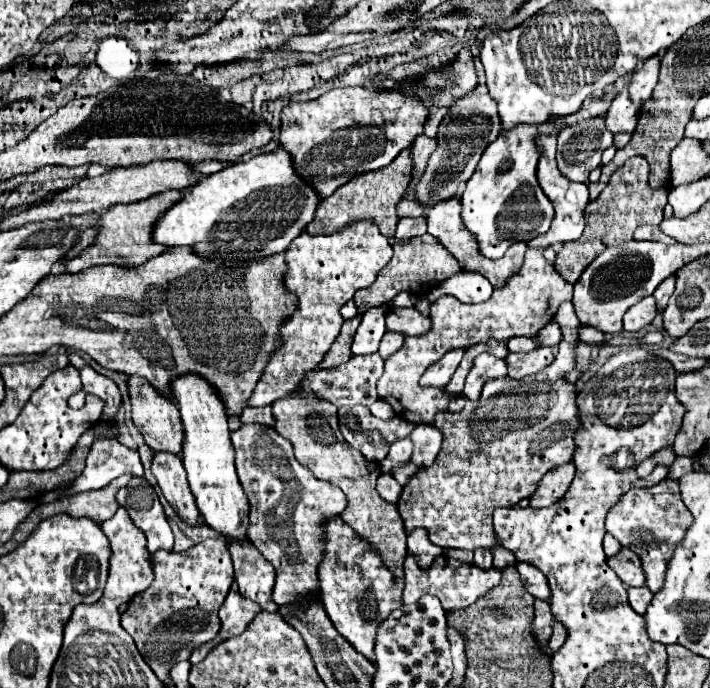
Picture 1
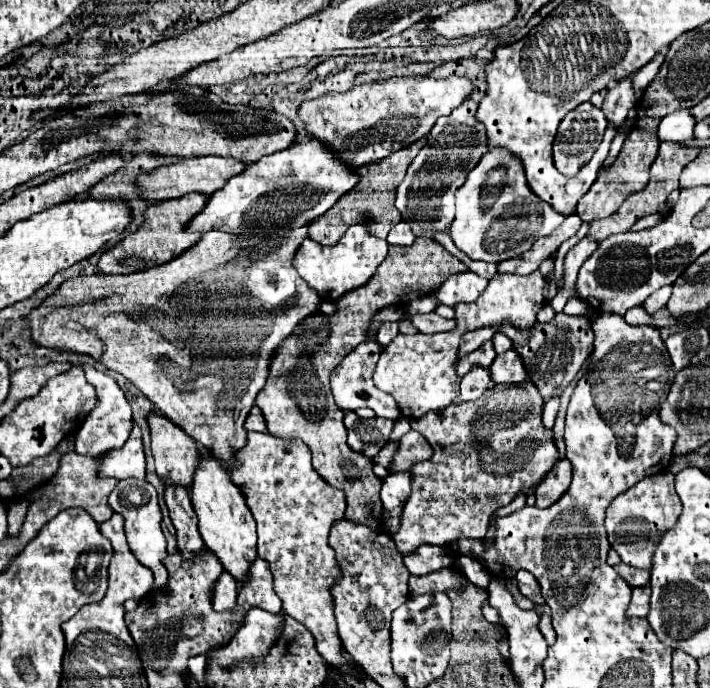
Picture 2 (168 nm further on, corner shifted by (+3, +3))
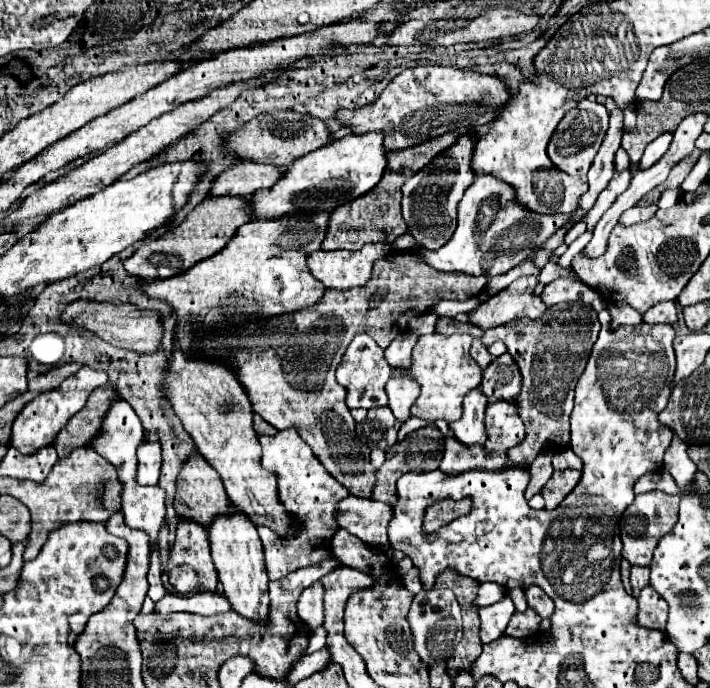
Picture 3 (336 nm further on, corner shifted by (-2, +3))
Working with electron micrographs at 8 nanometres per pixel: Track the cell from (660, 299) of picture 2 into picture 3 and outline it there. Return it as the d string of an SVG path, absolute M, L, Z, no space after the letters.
M664 301L664 303L658 303L654 307L650 307L644 315L642 315L644 323L650 323L650 325L656 325L656 323L668 323L668 325L674 325L678 321L678 315L676 315L676 305L672 301Z

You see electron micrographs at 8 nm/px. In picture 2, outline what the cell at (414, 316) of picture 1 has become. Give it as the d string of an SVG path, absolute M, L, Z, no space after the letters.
M425 313L425 315L411 315L411 323L421 333L439 333L451 331L455 327L453 319L443 319L437 313Z

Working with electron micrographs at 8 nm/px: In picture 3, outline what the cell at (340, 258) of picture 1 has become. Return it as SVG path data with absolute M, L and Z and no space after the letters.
M388 243L364 245L360 251L318 251L308 257L308 267L324 287L350 289L364 285L370 279L372 263L388 253Z

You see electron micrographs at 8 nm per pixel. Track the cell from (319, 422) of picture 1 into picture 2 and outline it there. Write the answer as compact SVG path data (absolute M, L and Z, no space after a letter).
M417 237L409 247L389 245L389 255L379 265L373 281L367 281L361 289L353 289L353 293L345 293L335 301L335 315L327 317L331 325L331 337L321 345L309 345L297 339L287 337L285 343L277 349L271 375L265 387L259 391L255 405L263 411L267 431L275 437L285 439L301 439L313 453L313 469L337 489L345 491L347 497L347 513L345 519L367 525L373 531L387 531L383 519L383 503L379 499L381 479L373 473L373 463L349 449L347 431L343 425L345 411L335 405L331 389L329 389L329 373L351 353L359 343L365 341L365 329L371 317L383 307L405 305L417 297L425 297L433 293L449 275L467 271L467 267L447 253L437 241Z

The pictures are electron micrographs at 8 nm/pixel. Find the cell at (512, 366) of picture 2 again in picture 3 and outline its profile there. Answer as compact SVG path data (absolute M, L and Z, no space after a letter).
M504 353L484 369L480 389L488 399L514 401L520 393L520 381L522 377L516 361L508 353Z

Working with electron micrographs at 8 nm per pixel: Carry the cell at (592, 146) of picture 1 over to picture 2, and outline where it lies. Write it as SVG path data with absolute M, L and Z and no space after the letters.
M589 101L577 105L573 111L569 111L565 115L565 119L559 125L555 143L553 143L553 159L555 159L555 167L567 175L567 177L575 177L579 173L579 169L589 163L589 159L593 157L593 153L597 151L601 139L603 139L603 131L607 127L605 115L601 113L601 109L593 107Z

